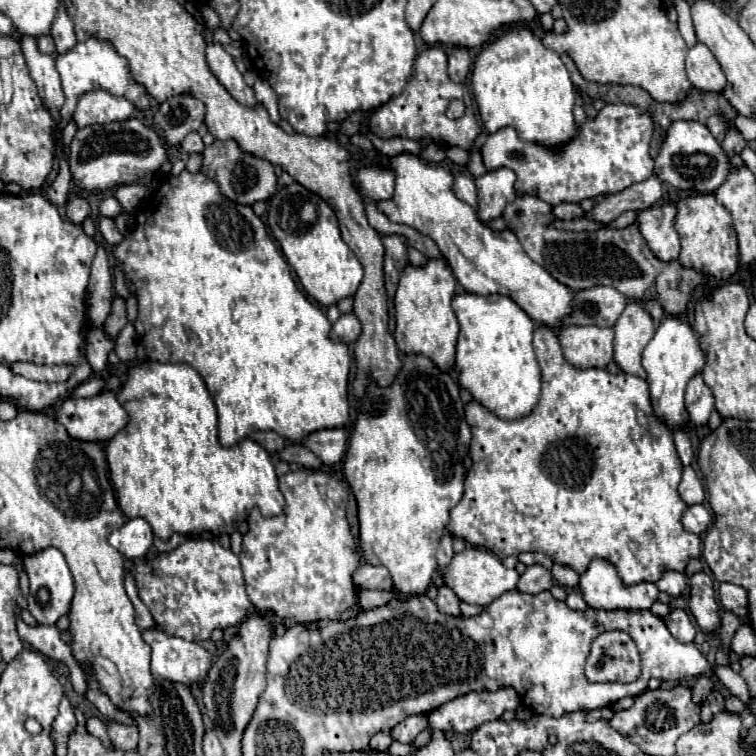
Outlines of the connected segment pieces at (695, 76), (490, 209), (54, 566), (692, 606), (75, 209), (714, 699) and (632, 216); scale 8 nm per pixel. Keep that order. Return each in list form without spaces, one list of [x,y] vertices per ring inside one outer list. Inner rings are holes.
[[[697,43],[695,47],[689,49],[687,77],[693,83],[693,87],[699,89],[699,91],[721,93],[725,83],[727,83],[717,59],[709,51],[709,47],[703,45],[703,43]]]
[[[511,169],[489,171],[475,179],[477,185],[477,217],[481,223],[489,223],[503,215],[507,203],[515,199],[515,173]]]
[[[47,547],[31,555],[23,555],[23,567],[27,571],[31,591],[27,597],[29,613],[39,621],[39,625],[55,625],[61,615],[69,613],[71,599],[73,599],[73,577],[65,563],[65,557],[59,549]]]
[[[695,573],[691,577],[689,611],[703,633],[713,633],[719,627],[719,605],[715,599],[713,581],[707,573]]]
[[[75,195],[75,197],[69,199],[69,203],[67,203],[67,219],[73,225],[81,225],[89,215],[91,215],[91,207],[83,197]]]
[[[711,691],[707,701],[701,705],[701,721],[709,723],[717,711],[725,709],[725,695],[721,691]]]
[[[626,211],[621,214],[617,219],[609,224],[609,226],[615,229],[622,229],[629,226],[631,223],[635,222],[637,218],[637,213],[635,211]]]

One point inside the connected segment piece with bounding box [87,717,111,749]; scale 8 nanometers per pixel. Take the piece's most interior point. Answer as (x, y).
(94, 726)

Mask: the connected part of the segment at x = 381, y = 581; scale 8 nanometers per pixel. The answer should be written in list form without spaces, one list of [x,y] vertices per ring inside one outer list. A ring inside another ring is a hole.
[[[359,565],[353,573],[353,583],[357,589],[375,589],[375,591],[389,591],[393,589],[391,575],[385,567],[373,567],[373,565]]]

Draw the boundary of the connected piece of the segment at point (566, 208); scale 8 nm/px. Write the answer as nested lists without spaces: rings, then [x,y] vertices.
[[[559,203],[551,209],[551,213],[557,217],[557,219],[577,219],[577,217],[583,217],[583,209],[577,205],[577,203]]]

